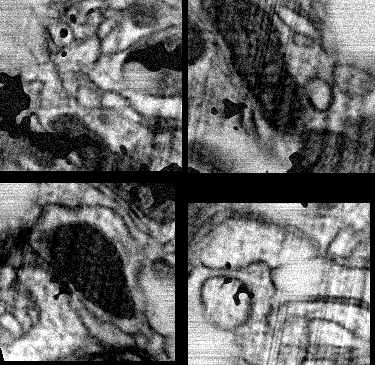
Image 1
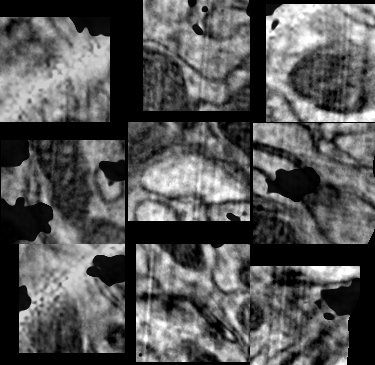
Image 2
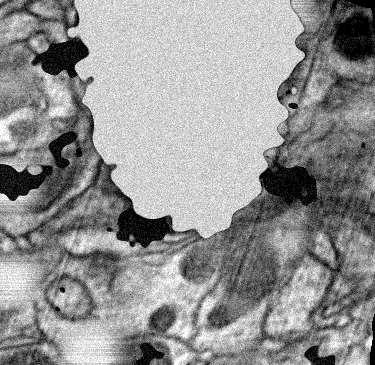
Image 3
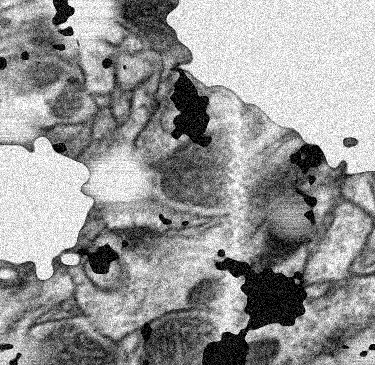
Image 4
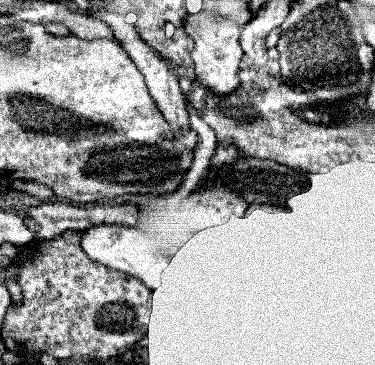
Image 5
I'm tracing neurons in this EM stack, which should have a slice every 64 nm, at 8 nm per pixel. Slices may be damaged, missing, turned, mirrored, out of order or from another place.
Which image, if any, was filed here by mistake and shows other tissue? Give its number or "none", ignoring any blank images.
5

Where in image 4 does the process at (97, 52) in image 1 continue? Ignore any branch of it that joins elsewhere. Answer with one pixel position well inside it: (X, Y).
(133, 71)

